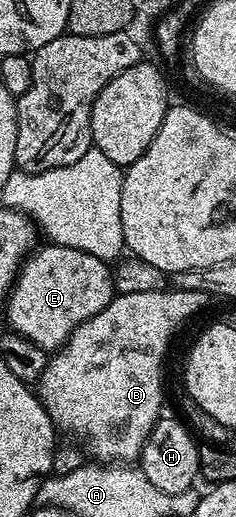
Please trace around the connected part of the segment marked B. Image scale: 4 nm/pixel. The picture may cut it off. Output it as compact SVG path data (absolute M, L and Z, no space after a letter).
M161 289L146 293L126 293L116 295L102 313L94 313L68 338L68 342L49 358L44 372L38 380L40 403L52 419L57 432L64 431L93 460L105 465L132 465L139 460L146 437L162 417L164 407L164 354L168 342L176 335L176 330L191 315L196 315L204 307L206 296L203 291L181 291Z

